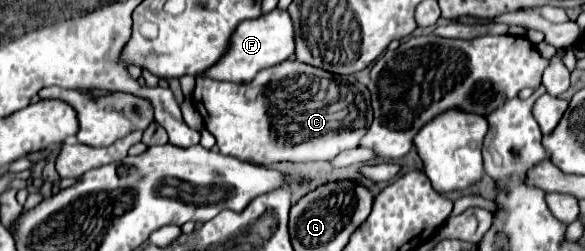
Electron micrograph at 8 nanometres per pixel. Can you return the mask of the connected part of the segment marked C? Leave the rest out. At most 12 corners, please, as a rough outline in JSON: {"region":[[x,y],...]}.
{"region":[[285,60],[197,78],[221,154],[331,160],[371,126],[349,76]]}

